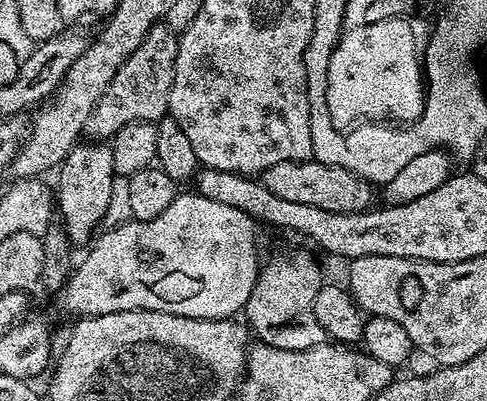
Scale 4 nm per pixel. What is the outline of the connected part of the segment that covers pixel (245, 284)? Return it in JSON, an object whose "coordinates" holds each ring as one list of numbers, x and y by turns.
{"coordinates":[[191,190,180,191,157,218,132,218,126,224,100,231,90,245,91,253,80,264,78,261,63,285,63,308,75,318,118,312,164,312,198,320,238,317,247,307,249,294,253,294,261,267,259,236,255,228,257,222,241,210,233,210,233,206,213,202]]}

